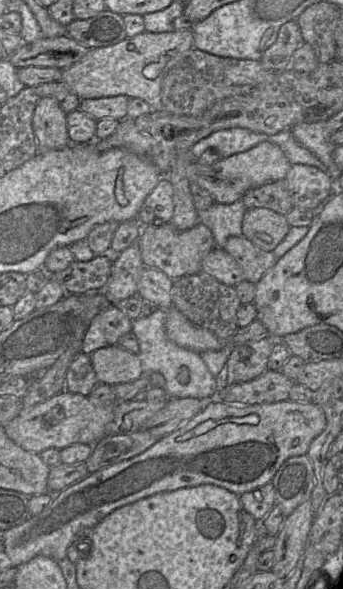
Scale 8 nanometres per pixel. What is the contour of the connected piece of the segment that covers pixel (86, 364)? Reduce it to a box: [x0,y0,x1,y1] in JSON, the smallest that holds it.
[65,353,98,396]

